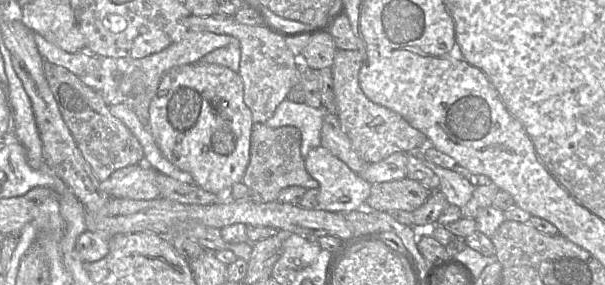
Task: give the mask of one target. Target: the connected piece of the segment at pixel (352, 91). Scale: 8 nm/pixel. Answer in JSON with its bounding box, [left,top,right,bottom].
[331,49,429,163]

